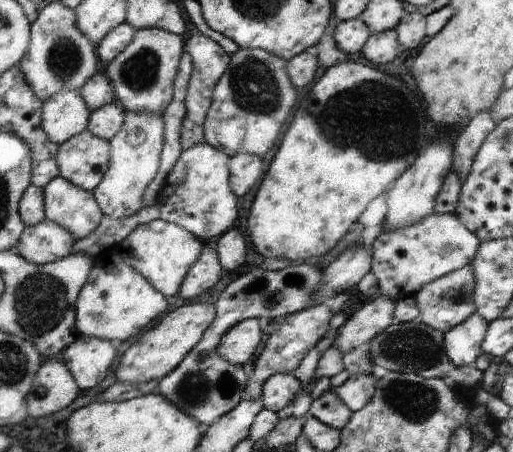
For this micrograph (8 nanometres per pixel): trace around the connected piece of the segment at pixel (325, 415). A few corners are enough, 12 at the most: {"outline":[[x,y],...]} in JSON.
{"outline":[[327,390],[313,402],[303,420],[319,418],[343,430],[353,410],[335,392]]}

